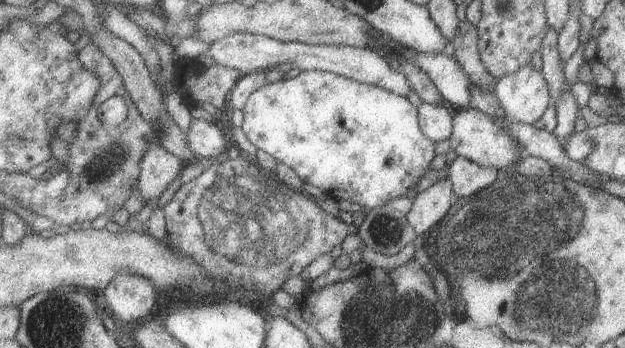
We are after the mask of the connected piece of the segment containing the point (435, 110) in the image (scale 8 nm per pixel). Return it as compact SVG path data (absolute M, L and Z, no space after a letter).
M428 103L419 108L424 133L436 143L451 139L455 131L455 108L444 103Z

